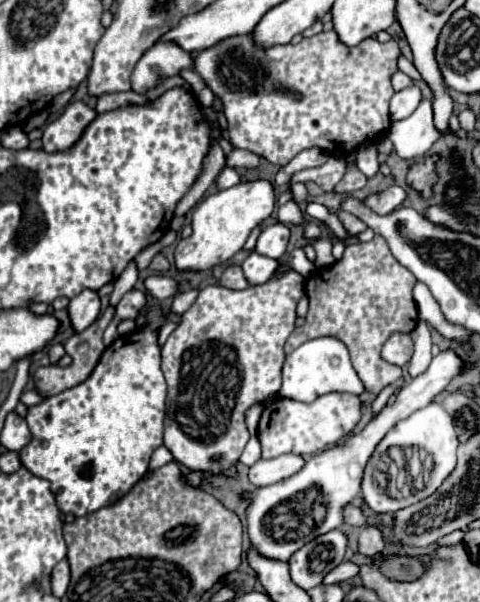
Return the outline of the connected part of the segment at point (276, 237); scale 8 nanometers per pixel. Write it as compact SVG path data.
M272 224L272 226L266 226L256 242L256 252L262 254L262 256L268 256L268 258L274 258L274 260L280 260L286 252L286 244L288 244L288 238L290 238L290 230L284 226L284 224Z

